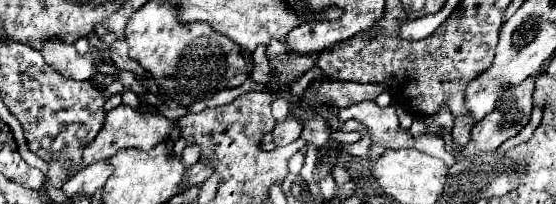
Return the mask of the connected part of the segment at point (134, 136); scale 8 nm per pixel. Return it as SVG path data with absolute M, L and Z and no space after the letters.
M119 105L107 113L107 125L103 125L103 129L99 131L99 137L95 137L95 141L83 151L83 165L91 165L91 163L97 163L101 159L109 159L119 149L127 149L127 147L151 149L151 147L169 139L171 127L173 127L173 121L169 121L163 115L139 113L127 105Z

